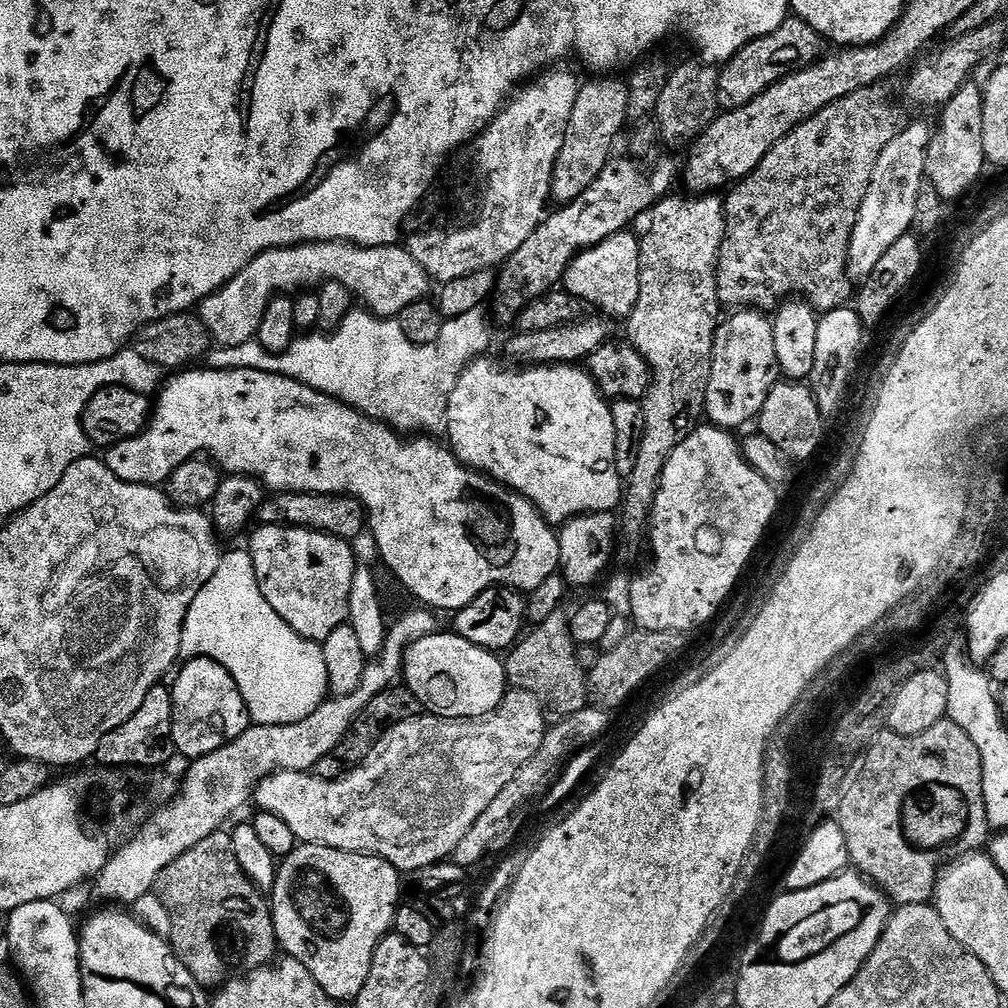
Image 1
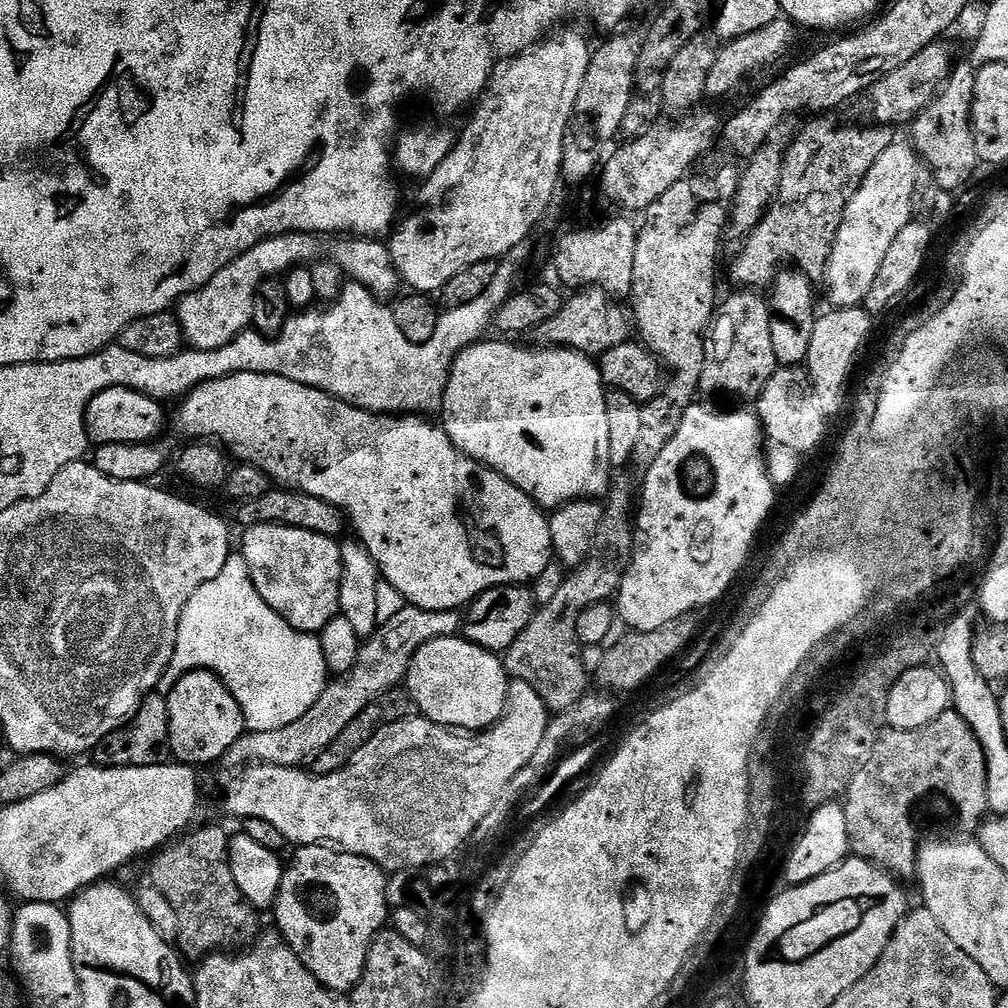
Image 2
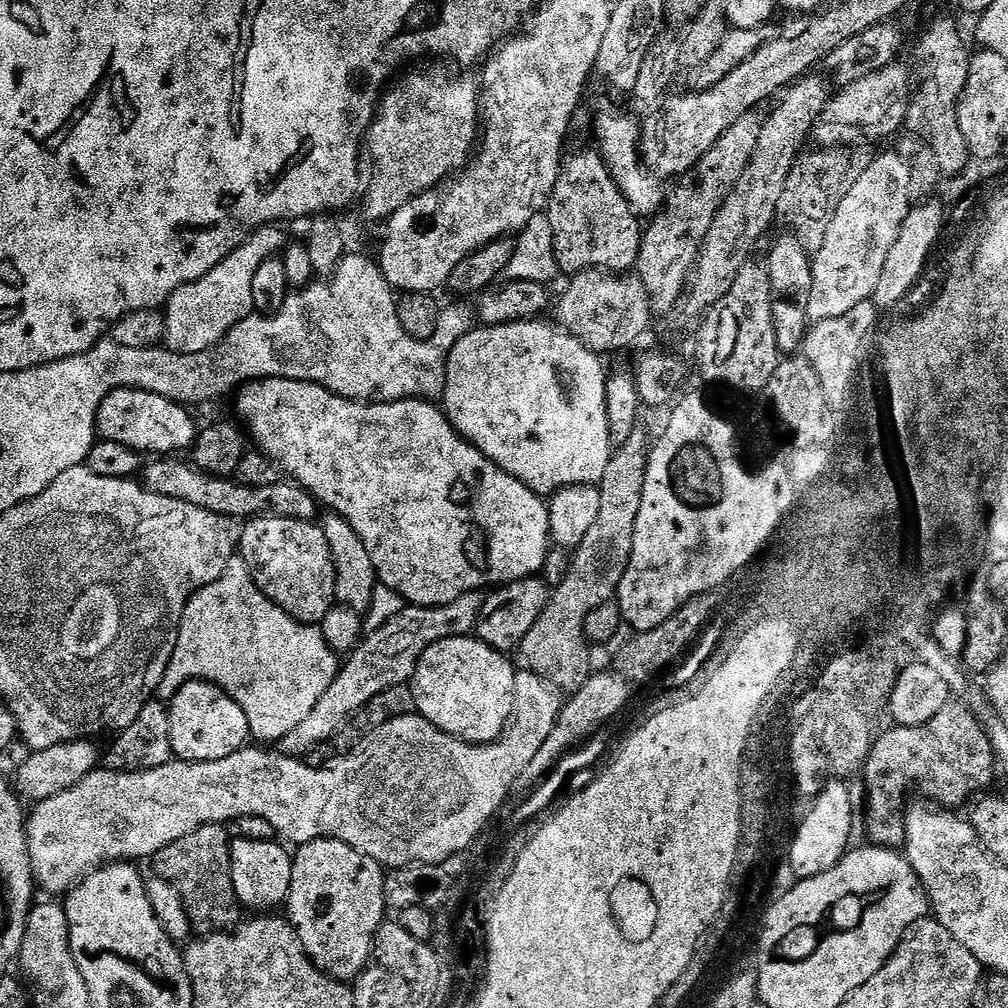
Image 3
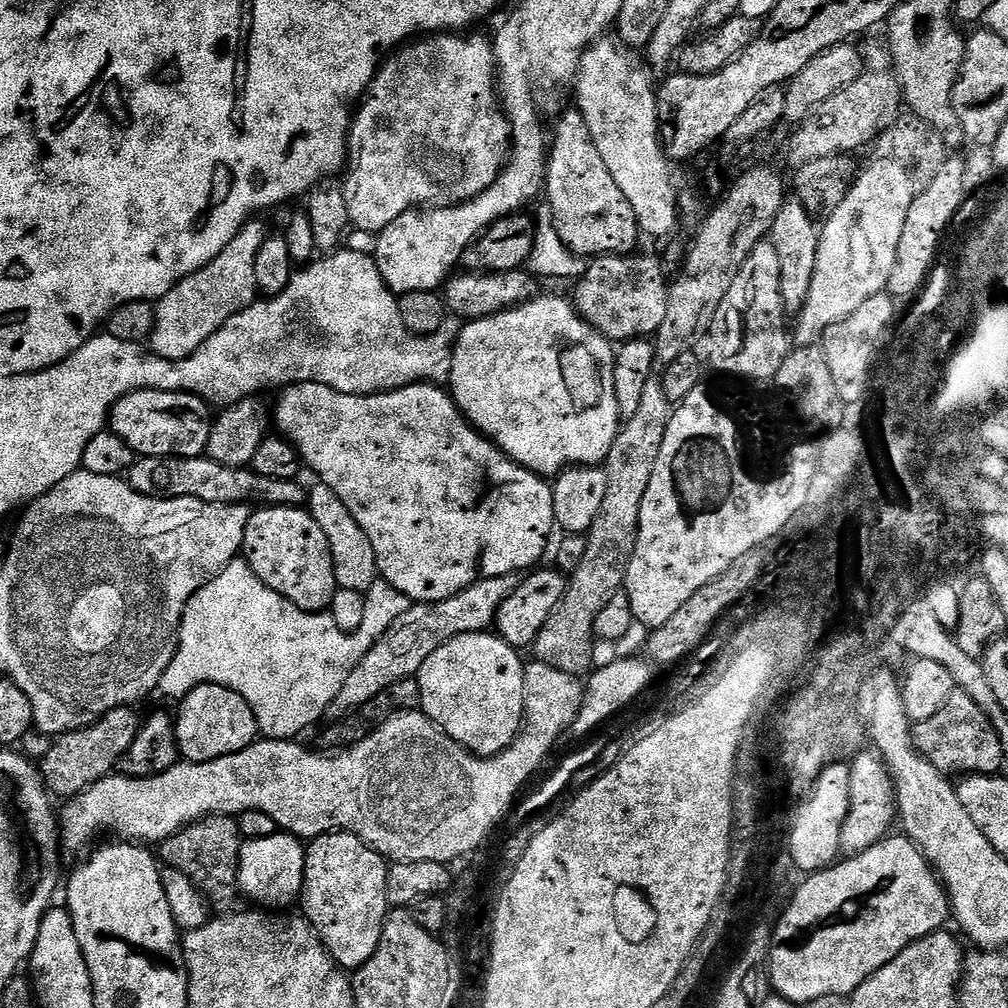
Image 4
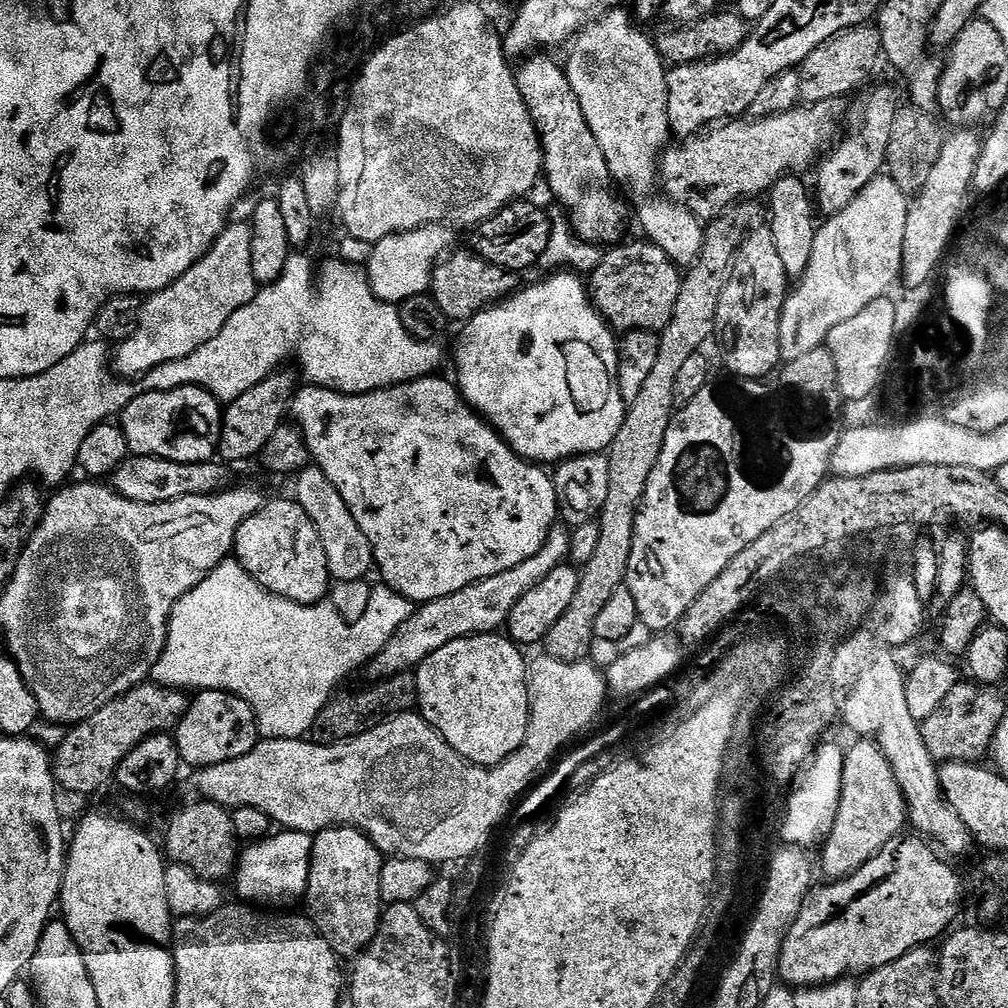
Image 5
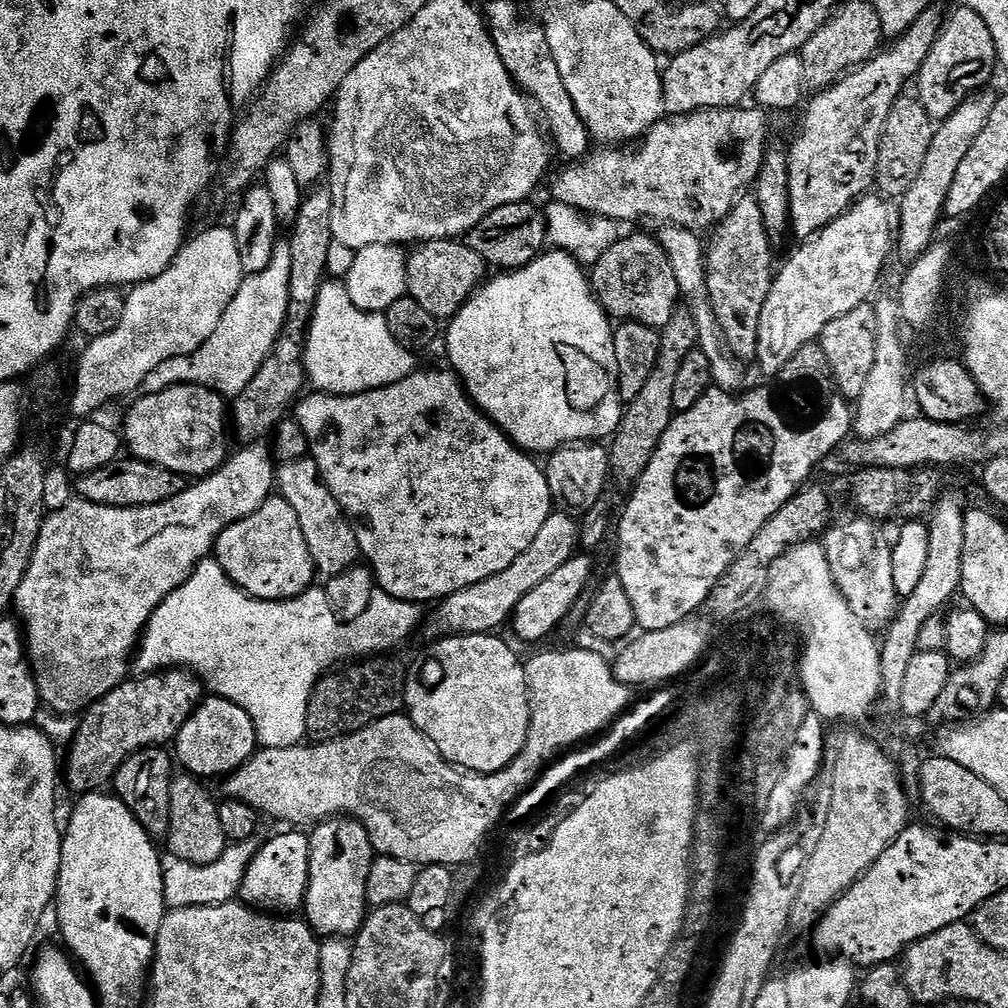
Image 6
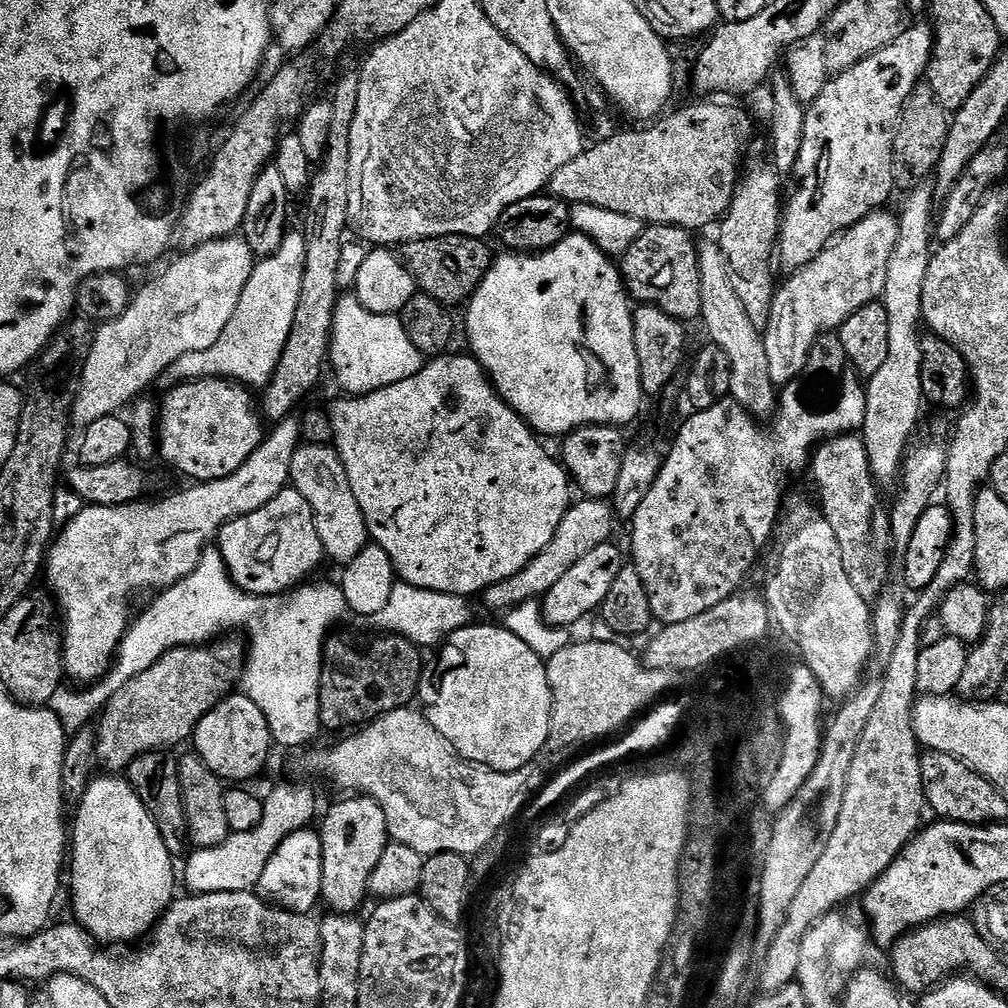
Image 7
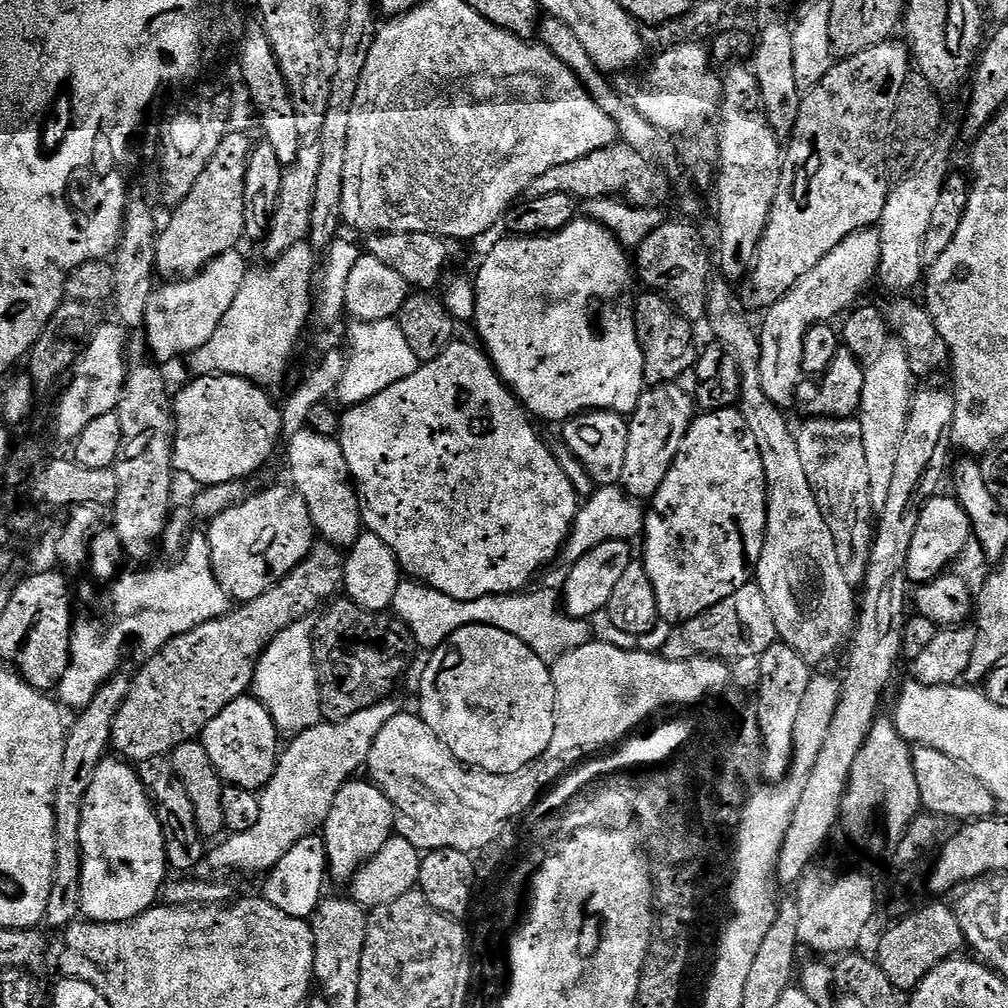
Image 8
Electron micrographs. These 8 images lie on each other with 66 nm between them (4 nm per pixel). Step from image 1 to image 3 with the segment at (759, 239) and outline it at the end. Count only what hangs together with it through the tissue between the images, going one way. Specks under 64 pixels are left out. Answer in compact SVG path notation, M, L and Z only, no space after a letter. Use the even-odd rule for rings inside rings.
M866 144L844 145L842 147L834 148L821 147L814 149L816 150L814 152L811 152L810 150L797 157L794 167L791 168L790 177L787 178L786 189L783 190L781 201L778 202L777 221L781 225L784 224L786 226L790 226L791 228L789 229L799 238L799 240L804 244L805 248L807 248L807 250L809 250L810 252L815 252L816 250L821 248L822 243L824 243L826 238L826 232L830 228L830 222L833 221L834 214L837 213L837 210L842 204L843 199L846 198L848 194L850 194L851 190L854 188L855 182L858 182L858 179L861 178L862 174L864 174L866 170L869 169L869 166L872 165L872 161L875 160L875 151L872 152L869 148L871 147Z

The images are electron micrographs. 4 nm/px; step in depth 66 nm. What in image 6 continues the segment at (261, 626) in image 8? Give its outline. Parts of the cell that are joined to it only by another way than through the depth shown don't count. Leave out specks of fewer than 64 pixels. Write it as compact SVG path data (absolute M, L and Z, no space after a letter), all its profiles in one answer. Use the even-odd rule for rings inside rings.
M161 670L136 679L140 680L125 680L83 715L84 721L68 752L68 784L76 794L94 792L111 785L117 770L126 758L130 758L130 754L175 741L184 723L206 696L205 685L191 670Z

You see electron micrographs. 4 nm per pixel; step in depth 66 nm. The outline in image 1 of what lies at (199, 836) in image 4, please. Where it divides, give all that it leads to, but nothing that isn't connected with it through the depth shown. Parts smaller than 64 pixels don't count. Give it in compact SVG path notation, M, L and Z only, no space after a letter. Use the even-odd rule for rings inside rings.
M221 830L210 834L210 838L202 838L202 842L186 850L182 858L174 858L174 862L170 862L170 866L166 866L162 874L158 874L154 895L170 913L172 927L170 943L173 952L184 963L186 970L194 974L201 988L219 989L229 979L228 971L231 968L240 968L236 970L262 968L277 959L278 945L269 897L261 889L256 888L254 882L246 878L242 866L238 866L238 858L234 858L232 837L227 831Z

